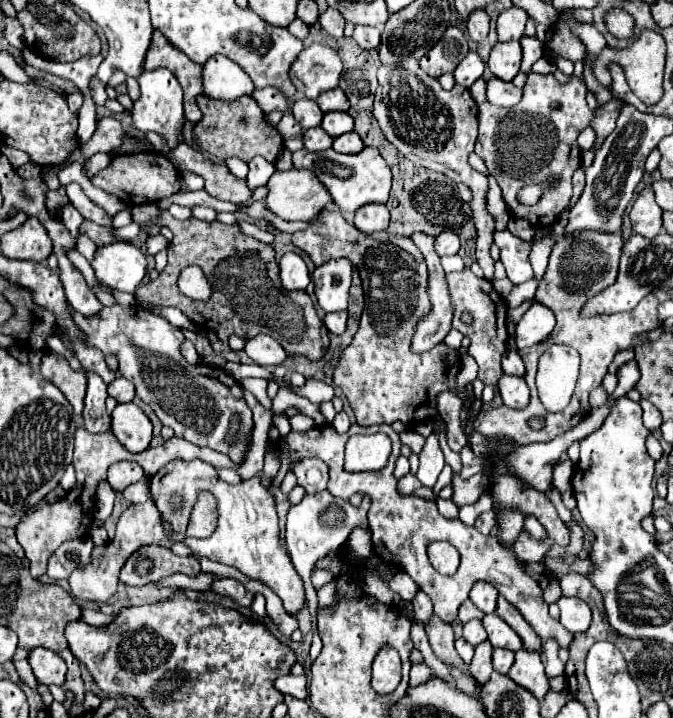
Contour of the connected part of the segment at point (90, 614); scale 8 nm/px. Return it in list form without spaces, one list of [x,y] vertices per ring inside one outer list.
[[[83,609],[83,613],[81,613],[81,619],[85,621],[85,623],[89,623],[89,625],[107,625],[107,623],[111,623],[111,615],[105,615],[105,613],[101,613],[101,611],[91,611],[91,609]]]

